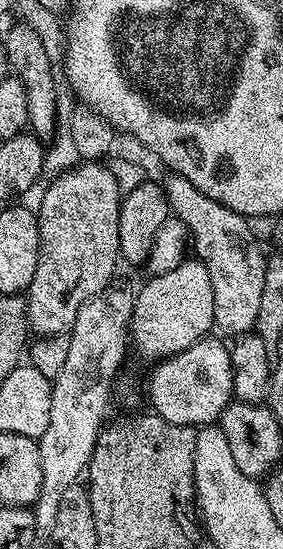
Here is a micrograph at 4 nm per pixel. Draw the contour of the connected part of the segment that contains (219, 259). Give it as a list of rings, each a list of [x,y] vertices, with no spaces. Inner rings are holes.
[[[174,172],[166,176],[161,185],[166,192],[172,215],[185,224],[191,235],[194,255],[209,271],[213,289],[214,327],[224,335],[231,334],[233,338],[250,333],[259,320],[267,271],[267,258],[257,246],[252,223],[246,215],[233,212],[219,201],[205,196],[187,178]]]

